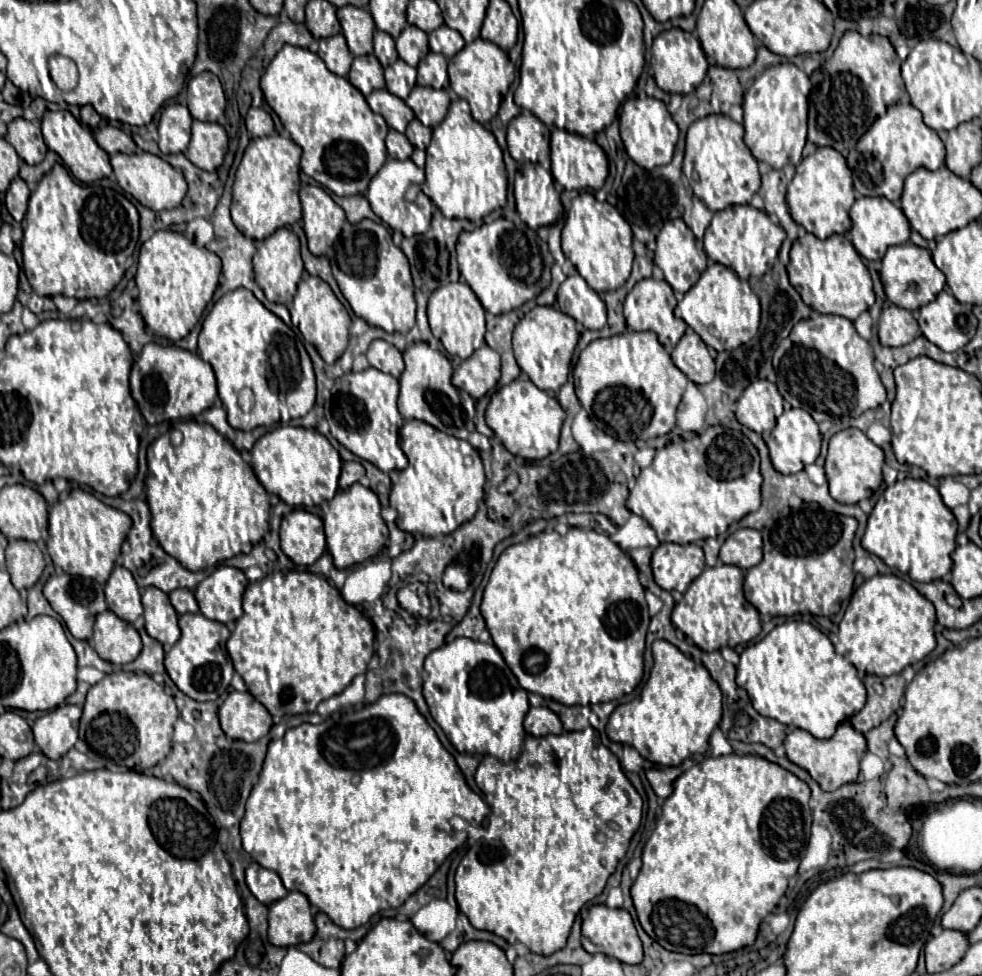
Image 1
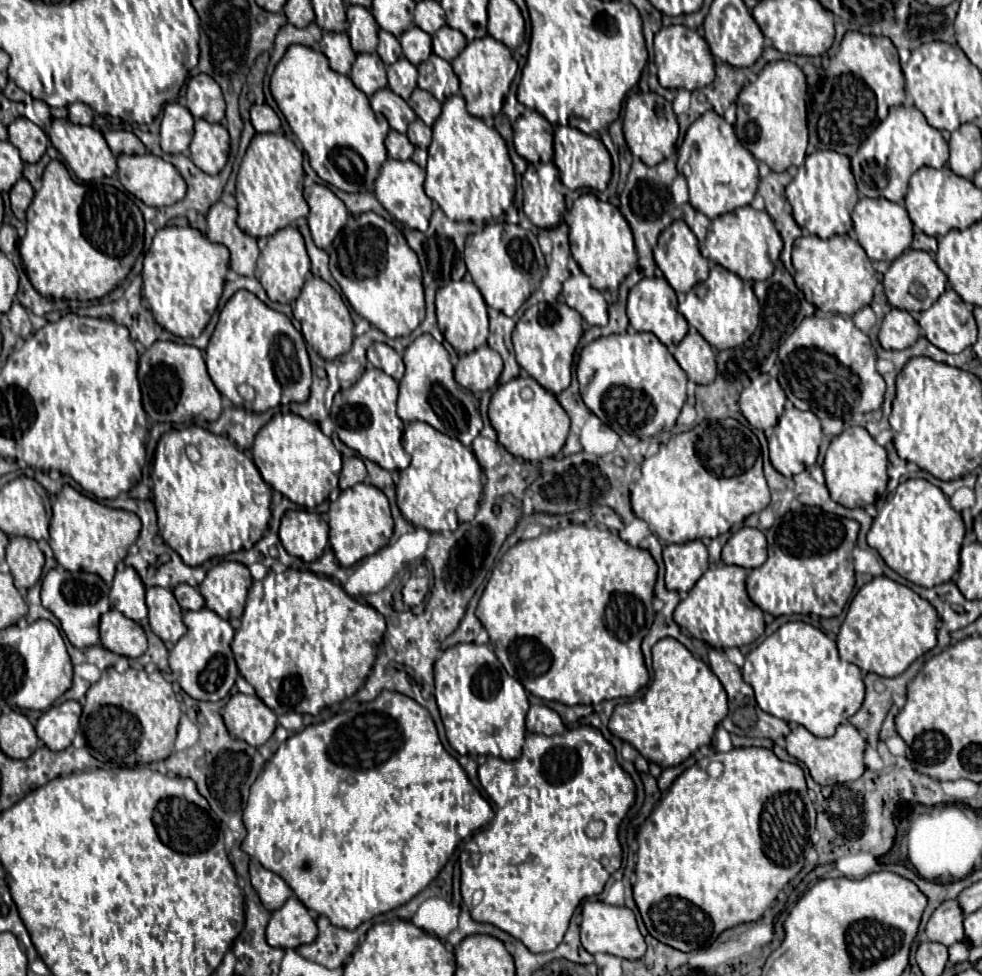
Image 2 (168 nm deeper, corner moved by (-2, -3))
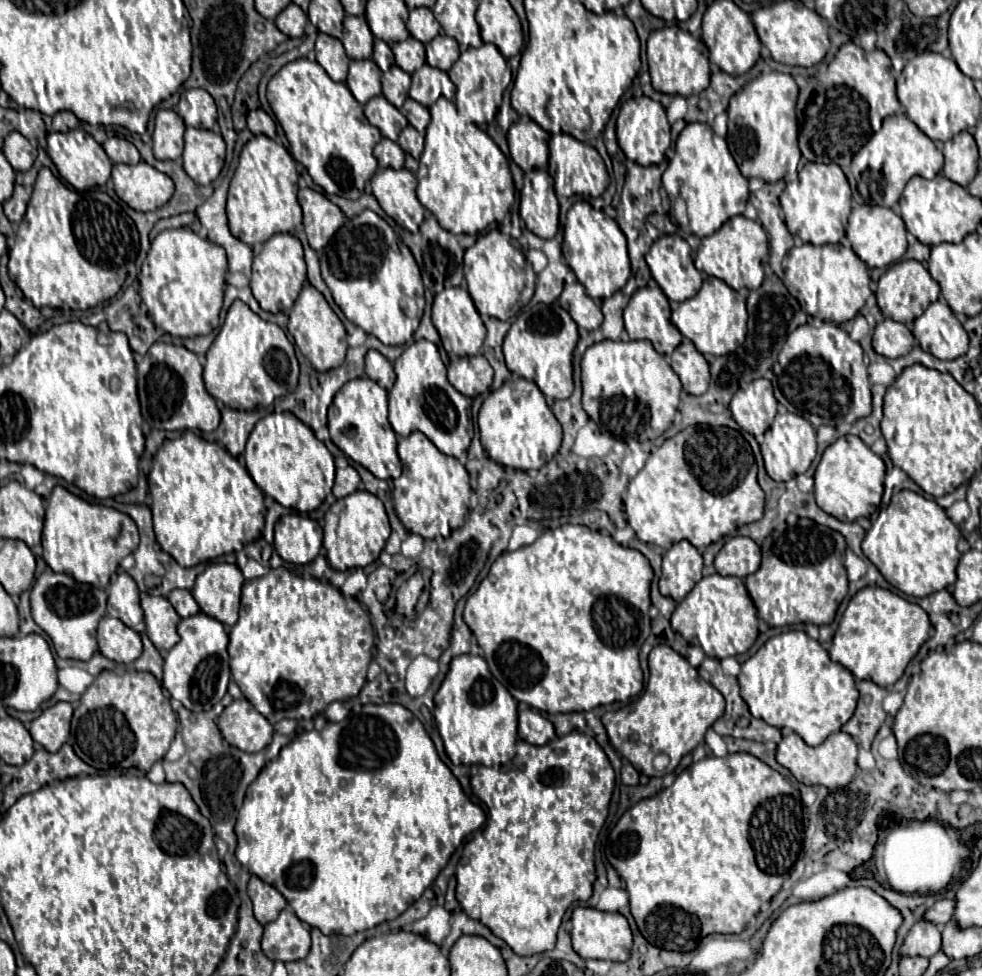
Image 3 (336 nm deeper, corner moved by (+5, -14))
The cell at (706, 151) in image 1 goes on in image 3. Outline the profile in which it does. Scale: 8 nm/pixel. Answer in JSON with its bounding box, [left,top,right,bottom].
[663,122,749,238]

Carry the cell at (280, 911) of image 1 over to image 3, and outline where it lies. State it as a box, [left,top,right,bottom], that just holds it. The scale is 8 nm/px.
[261,908,311,960]

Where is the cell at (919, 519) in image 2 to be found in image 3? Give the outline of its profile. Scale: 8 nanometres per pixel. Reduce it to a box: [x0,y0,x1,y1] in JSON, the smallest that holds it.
[863,490,961,596]

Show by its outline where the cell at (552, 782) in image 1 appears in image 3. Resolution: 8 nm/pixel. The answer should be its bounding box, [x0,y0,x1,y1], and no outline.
[457,732,615,956]

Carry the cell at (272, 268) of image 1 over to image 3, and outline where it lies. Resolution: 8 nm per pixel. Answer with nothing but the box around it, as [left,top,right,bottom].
[251,234,307,314]

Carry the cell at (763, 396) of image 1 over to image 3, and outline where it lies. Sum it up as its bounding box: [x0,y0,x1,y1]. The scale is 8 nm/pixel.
[731,379,778,436]

